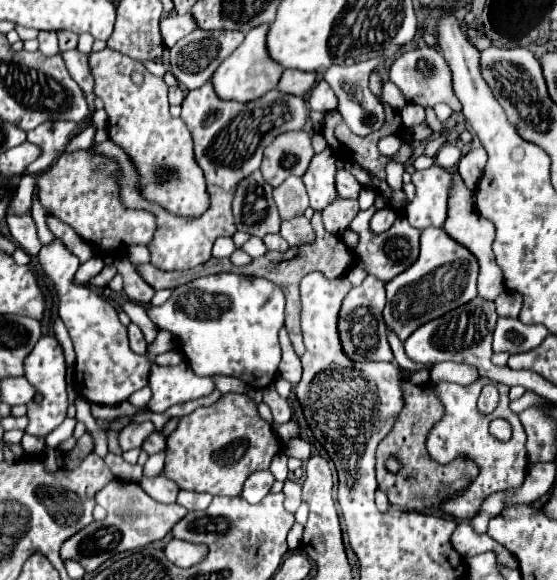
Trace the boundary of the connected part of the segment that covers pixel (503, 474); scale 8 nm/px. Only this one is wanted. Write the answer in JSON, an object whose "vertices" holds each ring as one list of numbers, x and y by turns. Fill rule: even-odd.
{"vertices":[[479,378,469,386,459,386,459,384,451,384,451,382,439,382,435,384,435,390,441,398,441,402,445,404,445,414,443,418,433,424,433,428,427,434,427,452,429,456,439,462,439,464,449,464,451,460,455,460,457,456,465,456,471,462,475,462,479,466,479,476,477,480,471,482,469,488,461,490,461,494,453,494,453,498,447,498,443,502,443,510,449,512,455,518,467,518,471,520,473,516,477,516,479,506,483,504,483,498,487,498,493,492,499,490,509,490,509,488,517,488,527,472,527,454,525,454,525,430,517,418,517,414,513,414,509,410,509,386,505,384,497,384,489,378],[485,384,495,384,499,390,499,406,495,408,495,412,491,416,483,416,477,410,477,398,479,392],[495,418,503,418,511,424,513,428,513,436,507,442,497,440,491,432,489,432,489,422]]}

